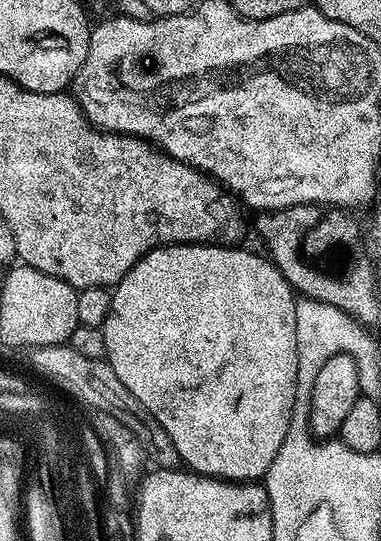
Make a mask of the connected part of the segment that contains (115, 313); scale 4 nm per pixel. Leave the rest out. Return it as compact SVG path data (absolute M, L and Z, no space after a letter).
M170 243L167 247L157 247L153 251L149 251L141 260L129 270L125 276L117 282L116 287L112 288L111 309L109 315L105 318L105 359L111 365L111 369L115 369L115 377L119 377L119 381L123 381L123 385L127 385L127 389L134 395L135 401L139 401L139 405L143 405L143 409L147 409L147 413L151 413L151 417L155 417L155 421L159 421L159 425L163 425L163 429L167 433L167 437L171 437L171 445L175 445L175 449L179 453L182 464L188 470L199 474L208 475L215 479L223 479L226 481L257 481L267 473L267 469L271 465L271 461L275 461L275 453L279 453L279 445L283 445L283 437L287 437L287 425L291 425L291 409L295 405L295 373L297 372L297 350L295 349L295 305L298 296L295 294L293 286L283 277L283 273L273 263L273 260L264 254L256 255L253 251L240 251L242 248L237 245L214 245L211 243Z

